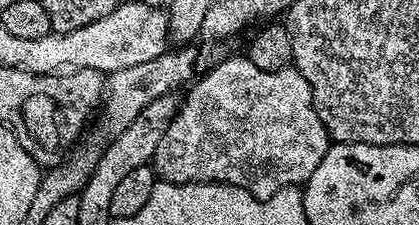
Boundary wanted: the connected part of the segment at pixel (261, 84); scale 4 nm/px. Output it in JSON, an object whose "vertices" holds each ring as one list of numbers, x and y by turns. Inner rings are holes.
{"vertices":[[247,56,240,58,225,57,223,61,217,62,207,72,201,73,196,81,187,87,188,95,182,98,176,114,172,117,170,128,166,128,166,136,158,140,158,148,154,159,154,169,163,181,166,182,222,182,229,186,240,186,248,190,256,198,269,198,287,186,300,186,307,182,310,176,314,176,314,168,322,164,322,156,326,156,330,145,328,129,322,124,318,112,312,103,312,89,306,84,306,76,295,68,279,70,278,72,262,72,262,68,254,65]]}

